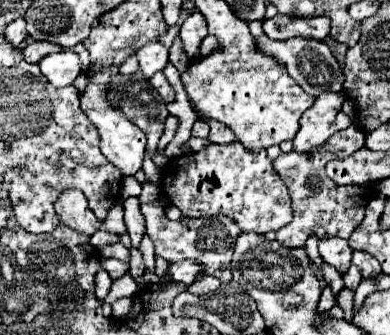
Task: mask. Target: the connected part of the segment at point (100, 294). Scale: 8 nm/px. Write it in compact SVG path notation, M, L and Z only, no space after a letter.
M99 269L97 275L95 275L95 295L99 301L103 301L107 297L107 293L111 291L111 277L105 269Z

